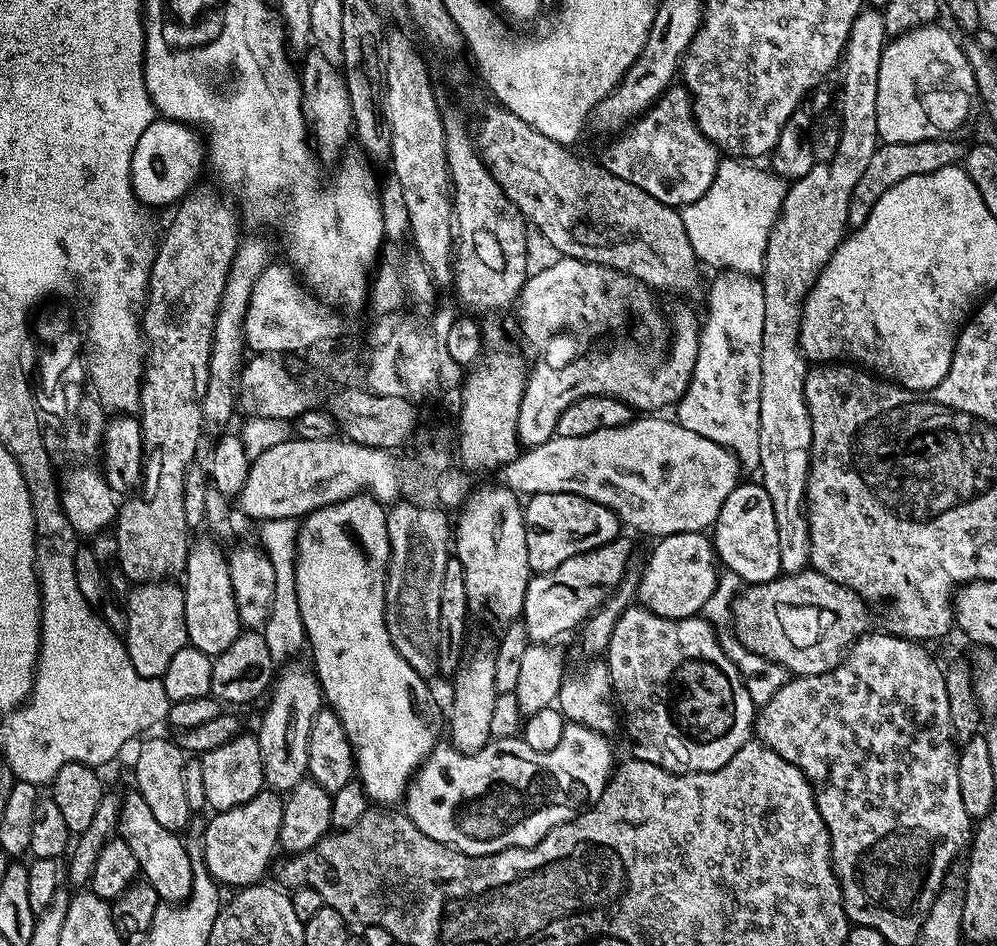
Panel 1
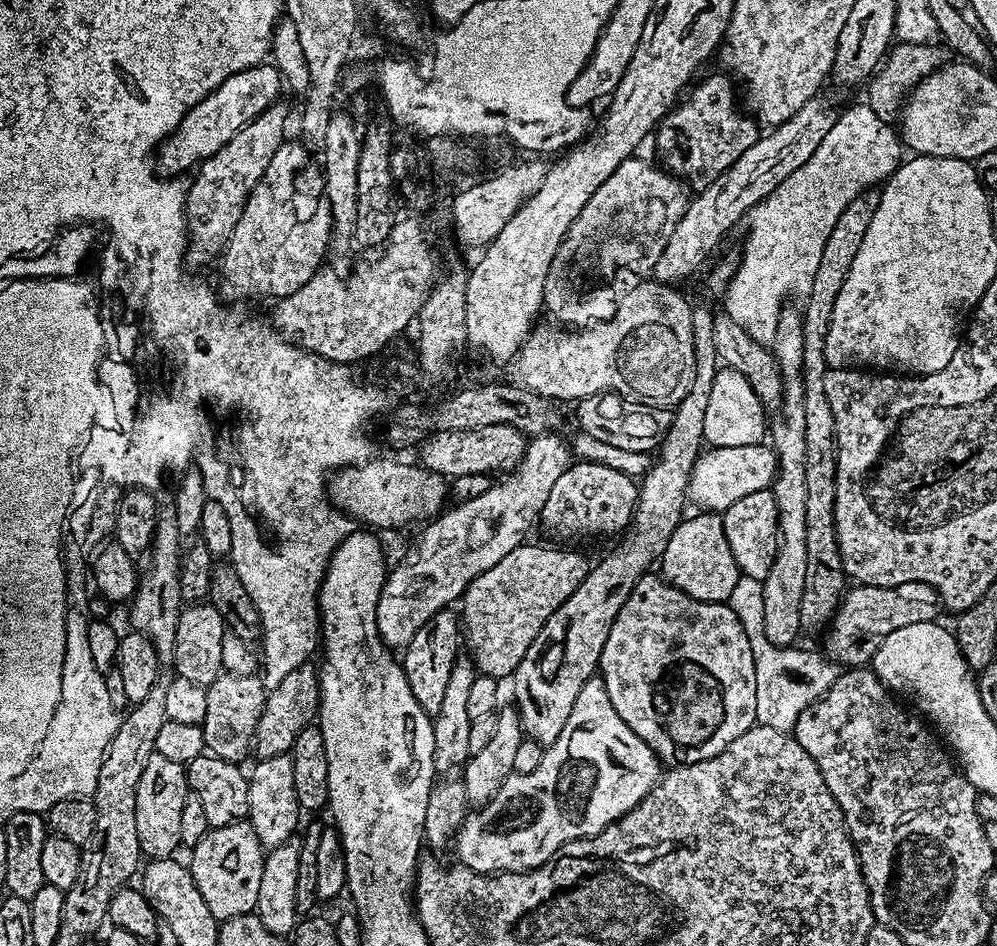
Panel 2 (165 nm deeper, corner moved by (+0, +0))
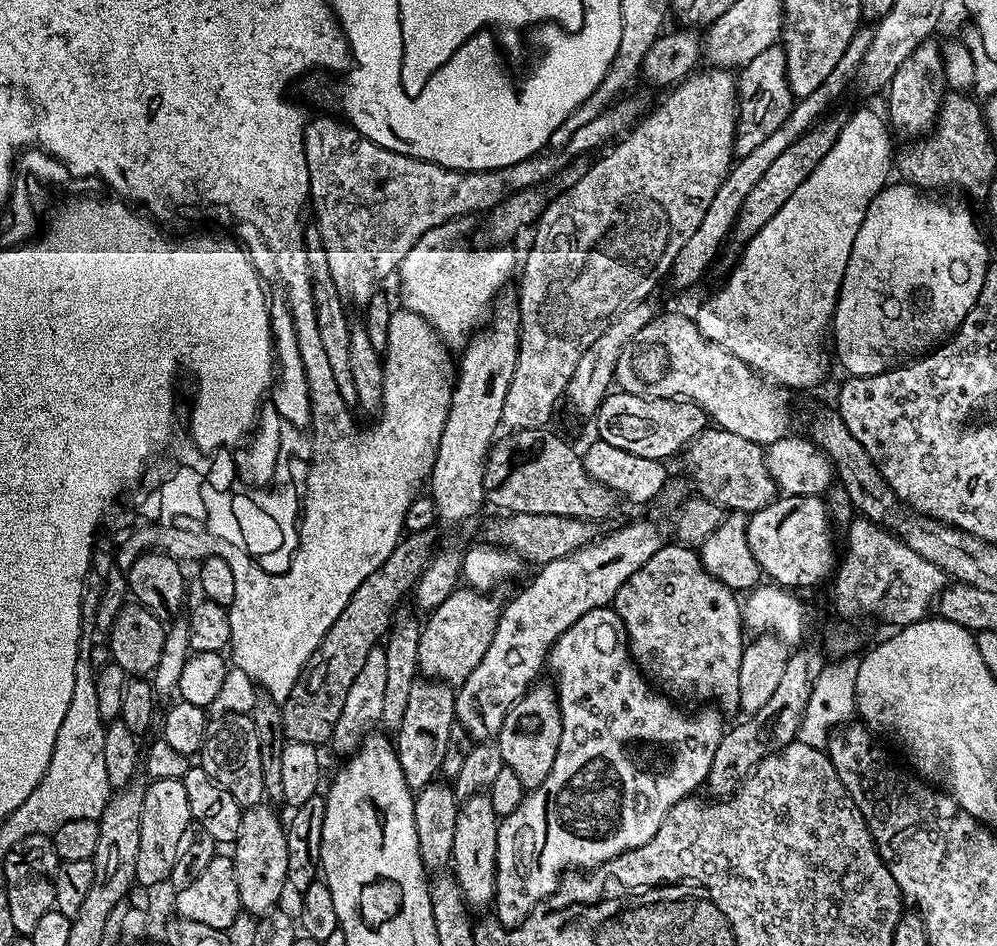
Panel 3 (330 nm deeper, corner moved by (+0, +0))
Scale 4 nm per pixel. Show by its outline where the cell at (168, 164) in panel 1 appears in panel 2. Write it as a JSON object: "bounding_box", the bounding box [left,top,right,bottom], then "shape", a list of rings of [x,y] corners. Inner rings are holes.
{"bounding_box":[154,62,282,178],"shape":[[[271,62],[256,64],[226,78],[222,86],[202,98],[198,106],[194,106],[185,114],[180,125],[164,137],[154,156],[155,167],[161,173],[176,178],[184,174],[180,172],[186,171],[187,168],[192,170],[203,164],[214,154],[218,154],[218,150],[222,150],[222,146],[226,146],[226,142],[230,142],[230,138],[234,138],[234,134],[238,134],[242,126],[258,118],[258,114],[262,114],[281,99],[280,84],[282,85],[281,74]]]}

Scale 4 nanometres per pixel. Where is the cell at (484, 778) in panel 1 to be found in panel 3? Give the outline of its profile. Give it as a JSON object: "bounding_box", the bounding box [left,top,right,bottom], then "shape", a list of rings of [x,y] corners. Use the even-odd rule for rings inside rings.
{"bounding_box":[494,607,726,928],"shape":[[[615,607],[595,608],[590,614],[582,614],[554,642],[546,664],[550,672],[552,668],[553,674],[560,676],[562,742],[558,746],[558,758],[554,758],[554,766],[546,774],[546,782],[531,789],[514,814],[499,821],[494,918],[503,928],[519,926],[534,906],[556,890],[569,870],[597,868],[623,852],[650,842],[658,834],[658,826],[662,826],[662,818],[666,818],[668,811],[679,800],[689,799],[695,793],[692,791],[707,781],[714,750],[718,750],[718,742],[726,731],[723,715],[692,712],[687,716],[649,683],[640,665],[632,659],[628,635]]]}

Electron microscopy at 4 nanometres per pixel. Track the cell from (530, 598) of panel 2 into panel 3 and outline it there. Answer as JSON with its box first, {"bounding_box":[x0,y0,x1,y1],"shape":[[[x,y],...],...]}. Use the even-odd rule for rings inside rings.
{"bounding_box":[418,586,501,686],"shape":[[[467,586],[457,587],[446,598],[446,602],[427,613],[420,629],[418,642],[419,671],[425,677],[436,682],[458,686],[466,678],[470,678],[470,670],[482,662],[482,654],[490,646],[490,638],[494,638],[494,630],[498,626],[501,601],[496,601],[492,594]]]}

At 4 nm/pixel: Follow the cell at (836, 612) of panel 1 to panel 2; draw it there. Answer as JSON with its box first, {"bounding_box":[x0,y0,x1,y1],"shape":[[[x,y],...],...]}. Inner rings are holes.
{"bounding_box":[823,582,942,666],"shape":[[[902,582],[893,588],[856,584],[845,591],[844,599],[830,617],[823,651],[840,666],[867,665],[894,630],[914,626],[914,622],[933,622],[939,612],[942,612],[940,596],[926,582]]]}

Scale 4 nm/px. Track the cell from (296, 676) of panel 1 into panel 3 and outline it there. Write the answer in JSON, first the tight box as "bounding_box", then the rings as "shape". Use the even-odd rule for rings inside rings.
{"bounding_box":[231,802,287,918],"shape":[[[261,802],[242,811],[242,822],[238,838],[231,849],[232,864],[238,878],[238,898],[245,913],[253,912],[259,918],[275,909],[280,895],[286,891],[287,878],[287,834],[286,824],[275,812],[271,803]]]}

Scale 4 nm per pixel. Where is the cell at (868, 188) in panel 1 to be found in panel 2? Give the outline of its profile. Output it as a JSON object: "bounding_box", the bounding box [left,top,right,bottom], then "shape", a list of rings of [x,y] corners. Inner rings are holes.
{"bounding_box":[800,188,881,633],"shape":[[[868,188],[838,214],[826,246],[822,246],[822,258],[812,279],[808,300],[802,304],[802,356],[804,362],[804,397],[802,410],[806,413],[806,586],[802,590],[800,611],[801,633],[816,632],[825,627],[826,621],[836,611],[846,591],[846,577],[842,566],[842,554],[838,550],[838,534],[834,522],[834,494],[836,493],[836,419],[826,396],[826,378],[830,365],[826,360],[826,334],[830,334],[830,318],[834,314],[834,302],[854,258],[862,247],[862,238],[870,230],[870,218],[878,210],[881,189]]]}

